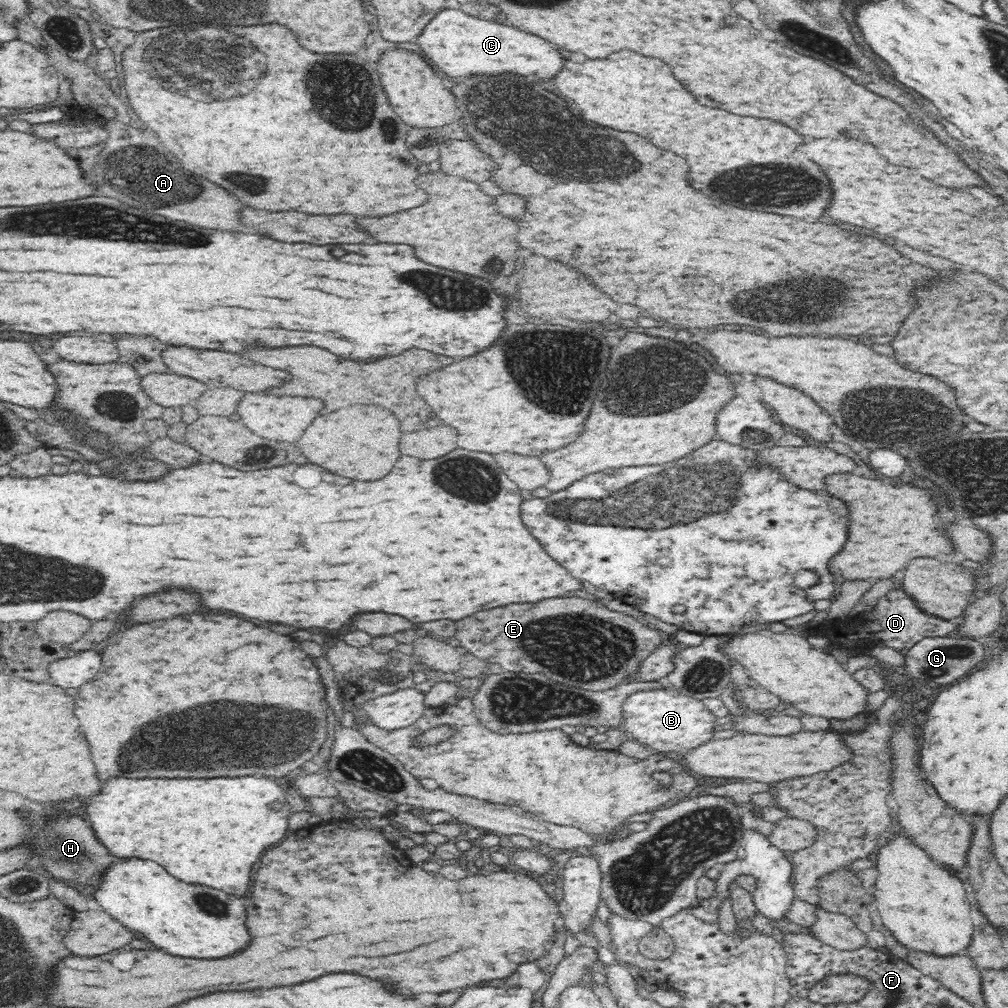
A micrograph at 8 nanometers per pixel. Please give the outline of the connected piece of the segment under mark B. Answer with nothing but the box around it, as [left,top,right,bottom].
[623,688,715,756]

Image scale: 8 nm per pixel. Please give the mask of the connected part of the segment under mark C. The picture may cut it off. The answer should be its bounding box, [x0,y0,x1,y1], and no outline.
[416,10,562,78]

